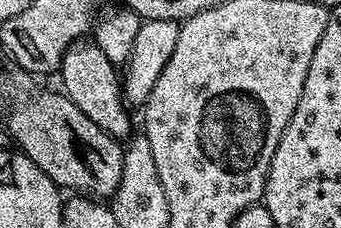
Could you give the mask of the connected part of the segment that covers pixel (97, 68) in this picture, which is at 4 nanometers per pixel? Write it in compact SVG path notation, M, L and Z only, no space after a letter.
M93 40L77 41L67 49L59 65L57 78L63 81L62 93L66 94L69 100L73 100L73 104L77 104L77 108L81 108L81 112L85 112L85 116L89 116L89 120L97 124L97 128L120 140L132 137L132 111L123 97L120 71L116 63L111 62L109 56L101 52L101 48L97 48Z

